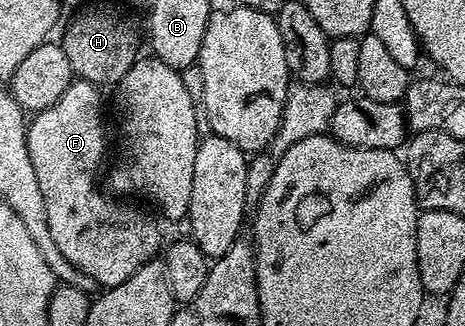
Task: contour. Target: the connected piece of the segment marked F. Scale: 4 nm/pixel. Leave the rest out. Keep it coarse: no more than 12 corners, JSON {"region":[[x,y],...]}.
{"region":[[74,80],[32,115],[26,148],[47,227],[108,288],[162,242],[97,187],[101,94]]}

